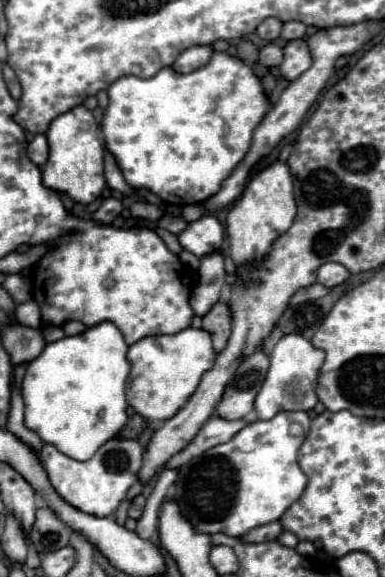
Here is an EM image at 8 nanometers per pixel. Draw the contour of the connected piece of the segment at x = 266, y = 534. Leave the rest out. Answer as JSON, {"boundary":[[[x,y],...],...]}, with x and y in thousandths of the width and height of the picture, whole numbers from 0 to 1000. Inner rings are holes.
{"boundary":[[[706,903],[706,906],[696,906],[696,910],[681,910],[681,913],[665,913],[665,917],[644,920],[644,924],[629,931],[629,938],[644,938],[644,941],[706,938],[706,934],[717,934],[727,924],[732,924],[727,903]]]}

